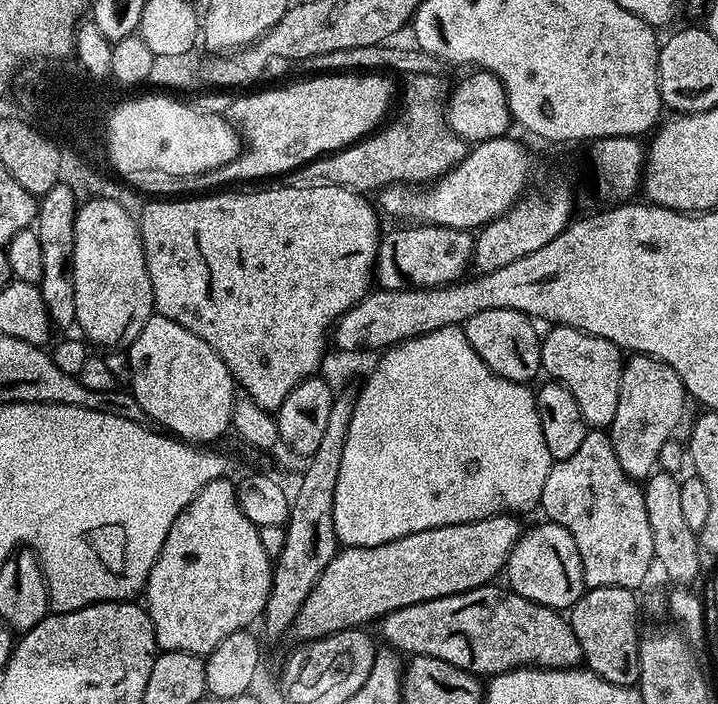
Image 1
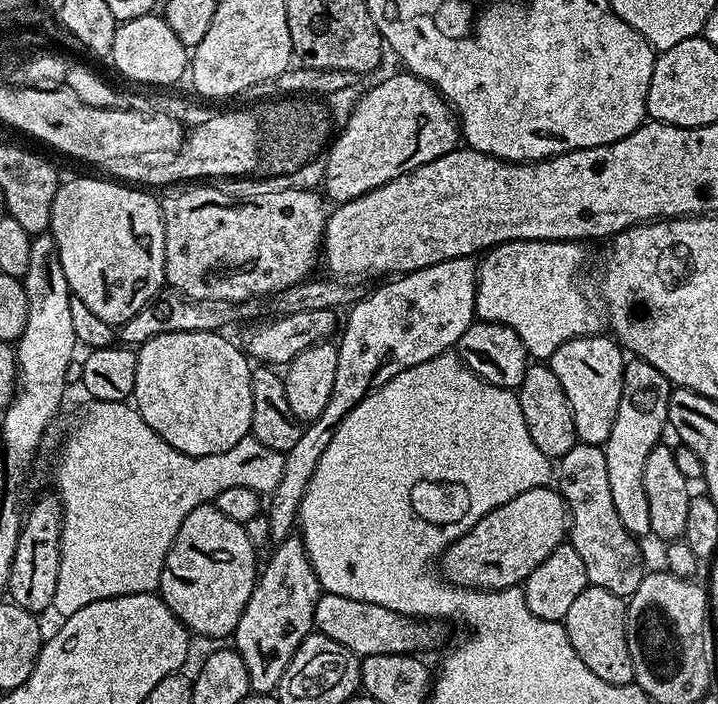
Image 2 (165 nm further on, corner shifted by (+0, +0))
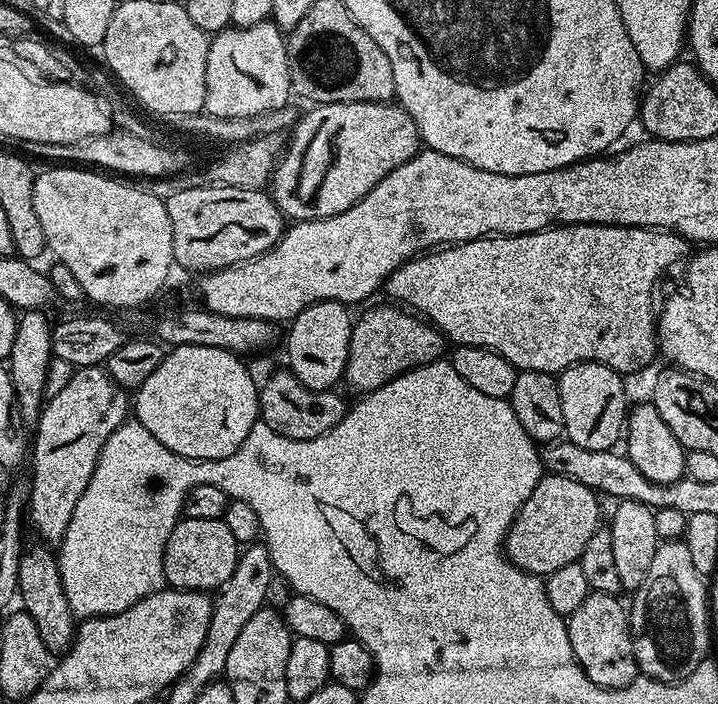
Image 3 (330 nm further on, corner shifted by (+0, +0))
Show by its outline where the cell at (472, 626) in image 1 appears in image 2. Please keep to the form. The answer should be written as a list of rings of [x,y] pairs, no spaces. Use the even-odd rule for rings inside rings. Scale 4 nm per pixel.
[[[324,592],[318,598],[314,610],[314,628],[326,638],[334,638],[334,642],[342,642],[346,650],[358,657],[374,654],[424,654],[427,648],[436,648],[443,638],[441,625],[432,618],[403,616],[401,612],[386,610],[386,606],[378,606],[370,602],[358,602],[358,598],[342,598],[342,594]]]

